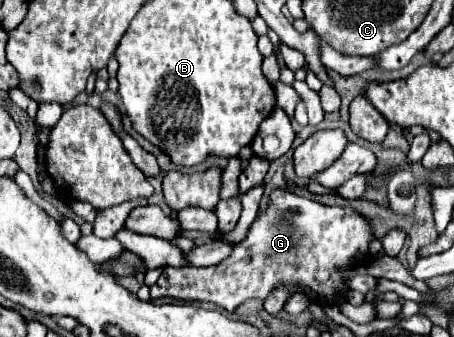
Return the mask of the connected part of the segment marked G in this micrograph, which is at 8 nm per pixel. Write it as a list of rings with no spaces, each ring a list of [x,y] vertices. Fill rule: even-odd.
[[[273,189],[269,195],[267,209],[253,221],[247,237],[241,243],[233,245],[233,251],[227,259],[211,267],[165,267],[159,281],[151,287],[151,299],[173,297],[185,301],[209,301],[233,313],[239,305],[243,305],[249,299],[265,301],[277,285],[283,285],[287,287],[289,293],[305,293],[305,289],[309,289],[315,293],[315,303],[327,307],[347,297],[347,293],[351,291],[349,289],[351,271],[357,269],[359,265],[373,261],[369,253],[371,241],[377,241],[377,237],[371,221],[365,215],[349,207],[321,205],[289,189]]]

